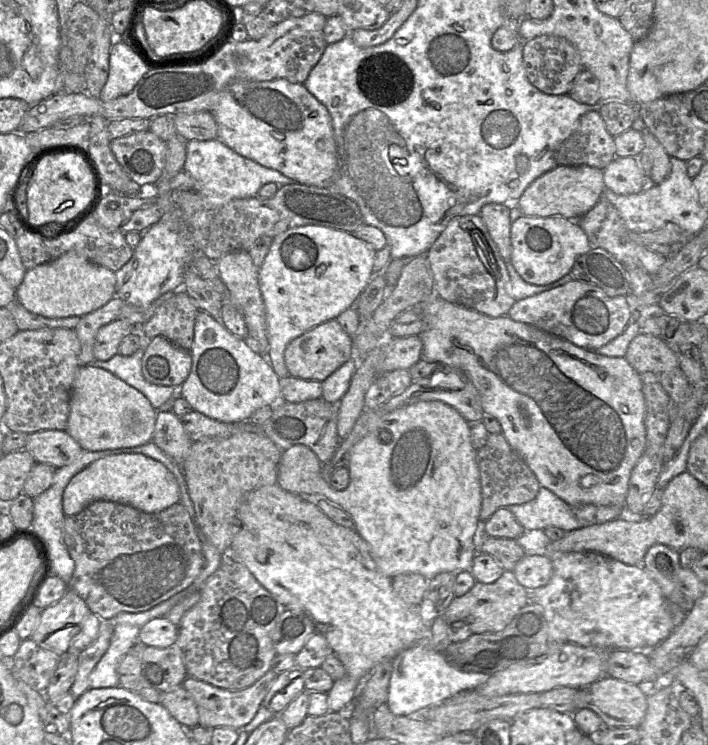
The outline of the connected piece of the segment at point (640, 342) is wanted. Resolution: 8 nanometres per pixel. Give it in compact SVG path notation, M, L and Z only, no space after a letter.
M650 334L636 336L630 343L624 357L639 374L661 375L679 367L676 354L664 341Z

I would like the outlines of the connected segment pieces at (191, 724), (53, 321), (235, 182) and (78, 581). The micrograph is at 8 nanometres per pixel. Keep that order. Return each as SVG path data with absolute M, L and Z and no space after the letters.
M183 686L162 692L160 704L168 710L172 717L183 727L192 729L199 724L196 703Z
M16 300L6 306L13 315L19 330L37 330L42 328L75 329L81 317L47 318L25 309Z
M217 139L188 141L183 171L201 184L199 193L205 209L213 209L234 199L254 197L267 183L275 183L279 187L295 183L279 171L264 167L239 155Z
M98 500L89 504L80 513L67 516L64 520L64 543L74 561L74 572L69 589L76 592L86 603L90 613L97 615L102 621L113 621L121 612L137 613L147 611L173 595L185 590L194 582L204 567L202 546L193 521L186 508L181 503L176 503L158 513L145 513L127 504Z

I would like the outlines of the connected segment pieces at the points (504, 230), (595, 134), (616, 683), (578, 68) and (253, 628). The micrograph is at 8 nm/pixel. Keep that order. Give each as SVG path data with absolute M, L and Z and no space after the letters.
M502 203L485 204L479 213L492 240L496 244L502 259L510 262L511 246L511 224L510 210Z
M598 111L584 114L555 153L555 160L559 166L586 165L601 170L615 157L614 137L606 130Z
M604 676L591 685L578 689L575 696L575 710L586 708L594 711L607 728L638 727L645 718L647 706L647 694L639 686L609 676Z
M542 35L525 41L523 64L530 83L548 95L568 94L574 79L583 70L580 54L566 39Z
M228 554L215 572L206 579L199 593L200 600L183 615L178 625L178 637L174 645L181 652L188 677L226 690L241 690L251 686L270 669L276 656L272 631L286 609L241 561Z

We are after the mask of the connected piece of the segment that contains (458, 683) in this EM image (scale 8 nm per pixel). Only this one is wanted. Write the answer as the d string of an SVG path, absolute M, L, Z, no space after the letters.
M429 636L412 645L391 660L391 676L385 704L394 716L414 716L462 693L484 684L489 676L462 672L447 663L442 653L429 647Z

